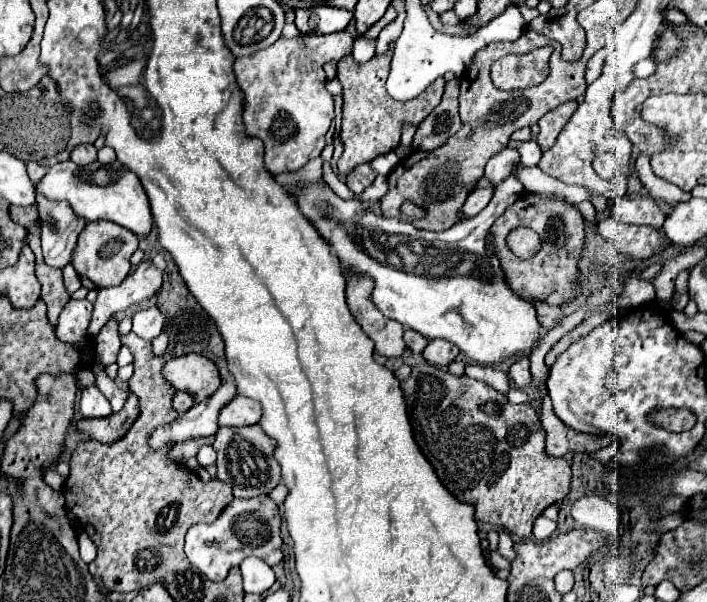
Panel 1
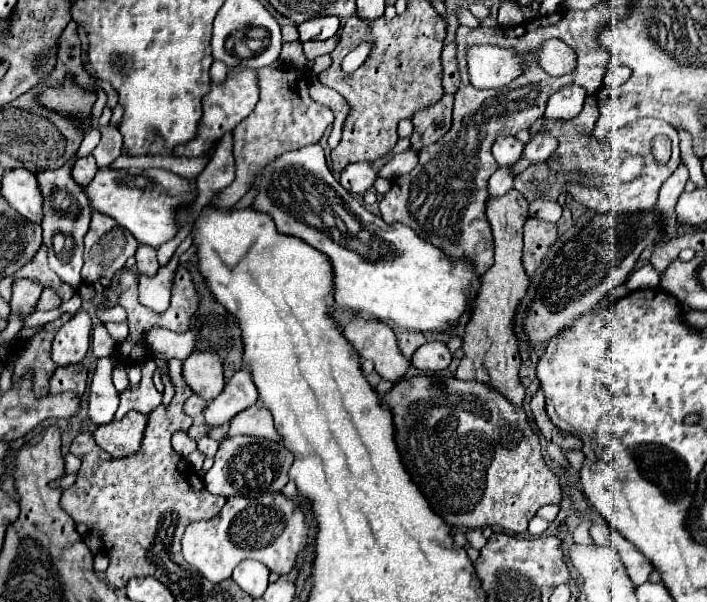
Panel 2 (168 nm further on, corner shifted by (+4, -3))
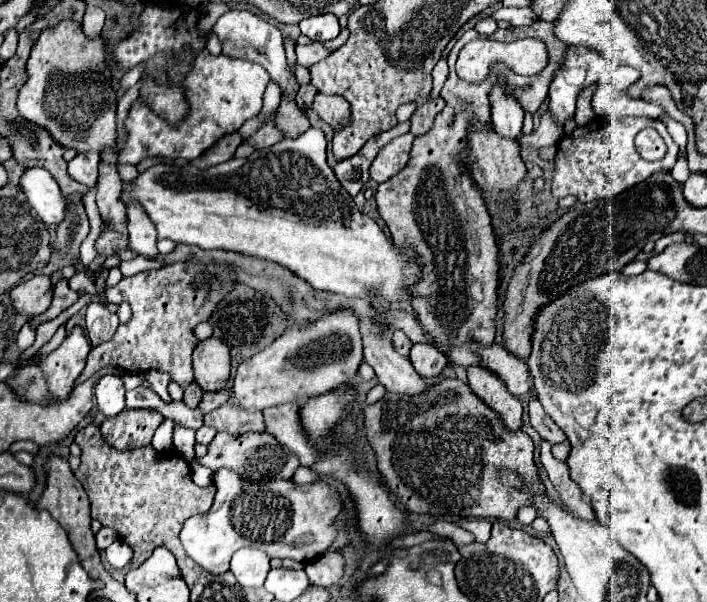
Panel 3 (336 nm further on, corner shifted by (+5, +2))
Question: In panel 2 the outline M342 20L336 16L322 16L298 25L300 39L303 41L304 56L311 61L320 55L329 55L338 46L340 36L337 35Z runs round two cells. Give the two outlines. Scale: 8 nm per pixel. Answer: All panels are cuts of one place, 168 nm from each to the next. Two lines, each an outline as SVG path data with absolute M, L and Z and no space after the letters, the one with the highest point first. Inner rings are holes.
M322 16L308 21L303 21L298 25L299 41L327 40L334 37L339 32L342 20L336 16Z
M336 34L334 37L327 40L312 39L310 41L304 41L302 44L302 51L304 52L304 56L306 56L306 58L309 60L314 61L320 55L329 55L338 46L340 38L341 37Z

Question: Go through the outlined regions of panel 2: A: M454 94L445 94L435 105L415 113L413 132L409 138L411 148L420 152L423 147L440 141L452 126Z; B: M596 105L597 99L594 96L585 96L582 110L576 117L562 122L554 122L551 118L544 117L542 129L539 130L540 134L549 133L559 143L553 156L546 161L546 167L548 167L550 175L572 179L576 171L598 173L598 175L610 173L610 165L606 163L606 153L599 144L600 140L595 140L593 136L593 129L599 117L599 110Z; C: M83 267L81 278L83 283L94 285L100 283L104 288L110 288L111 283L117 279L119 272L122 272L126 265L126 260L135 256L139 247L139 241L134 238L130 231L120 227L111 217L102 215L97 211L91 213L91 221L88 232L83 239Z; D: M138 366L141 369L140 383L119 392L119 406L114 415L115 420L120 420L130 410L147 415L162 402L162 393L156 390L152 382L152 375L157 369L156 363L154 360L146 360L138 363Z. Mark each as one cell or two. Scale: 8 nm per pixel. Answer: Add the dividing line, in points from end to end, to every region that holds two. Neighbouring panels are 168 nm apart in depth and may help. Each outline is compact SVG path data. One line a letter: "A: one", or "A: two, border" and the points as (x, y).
A: one
B: one
C: one
D: one

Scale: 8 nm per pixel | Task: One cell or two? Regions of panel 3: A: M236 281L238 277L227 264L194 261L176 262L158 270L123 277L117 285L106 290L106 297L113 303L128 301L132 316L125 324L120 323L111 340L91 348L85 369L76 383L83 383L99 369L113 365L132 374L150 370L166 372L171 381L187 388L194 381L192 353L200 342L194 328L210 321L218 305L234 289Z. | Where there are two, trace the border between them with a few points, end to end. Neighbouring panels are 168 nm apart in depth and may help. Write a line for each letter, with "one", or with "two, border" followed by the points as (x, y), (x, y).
A: one

